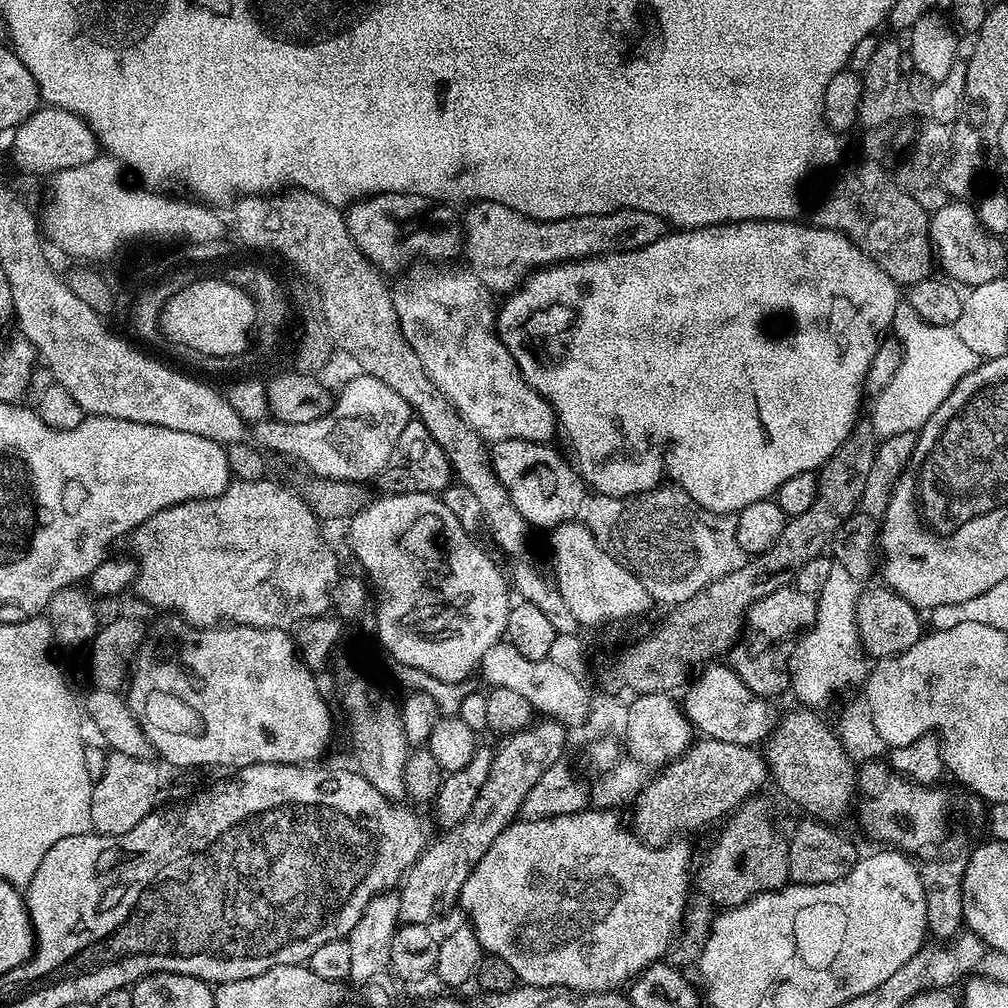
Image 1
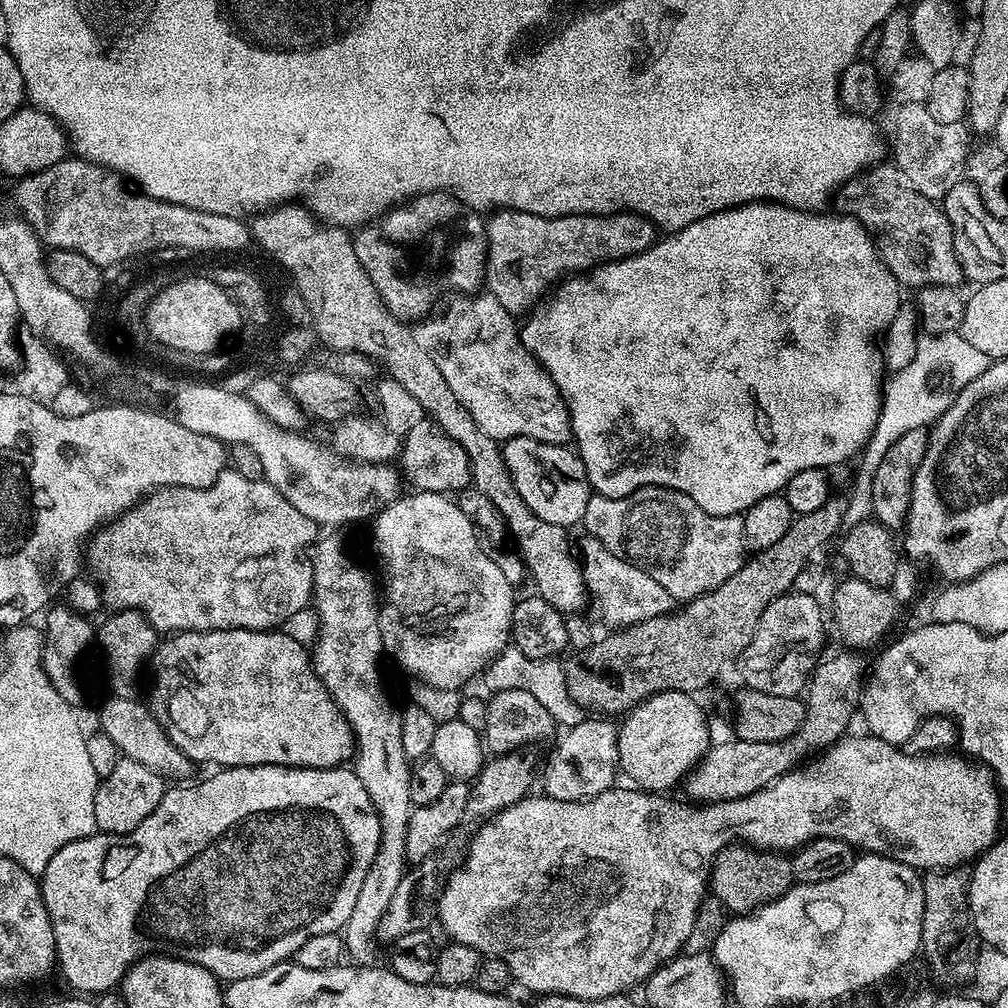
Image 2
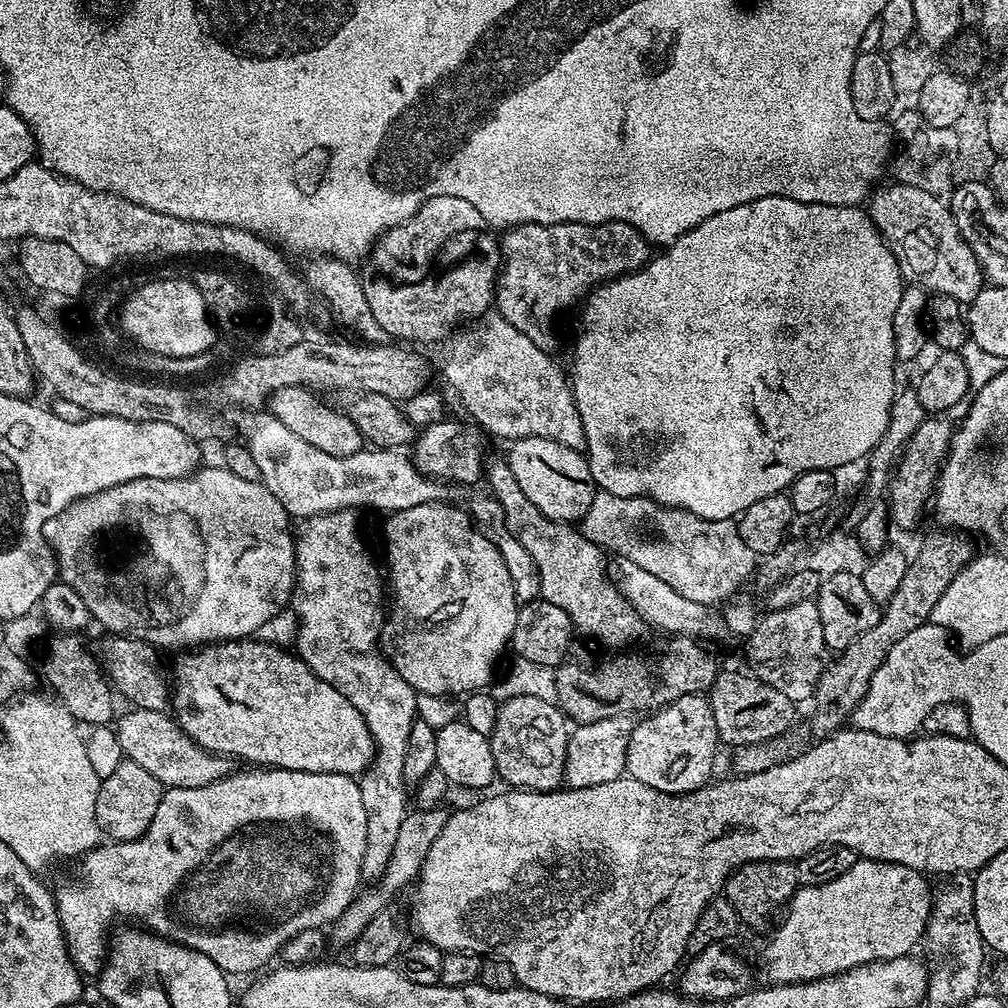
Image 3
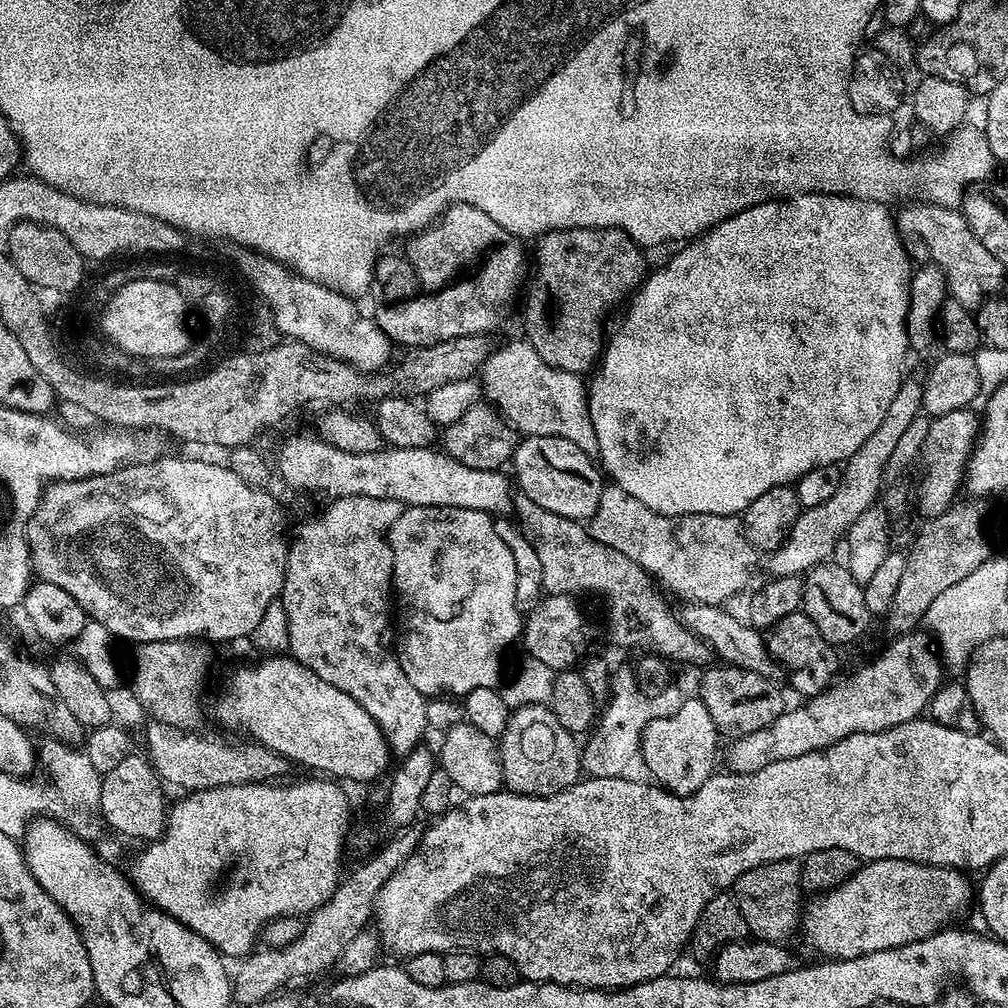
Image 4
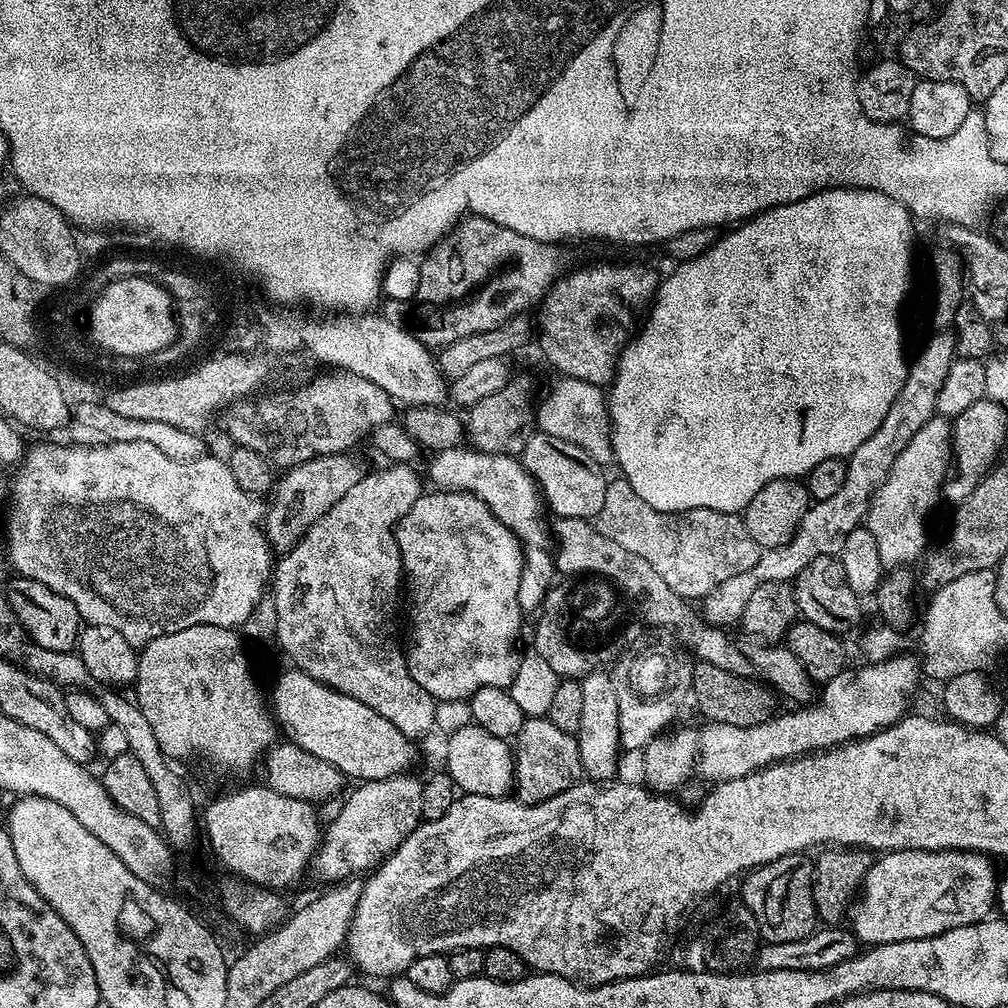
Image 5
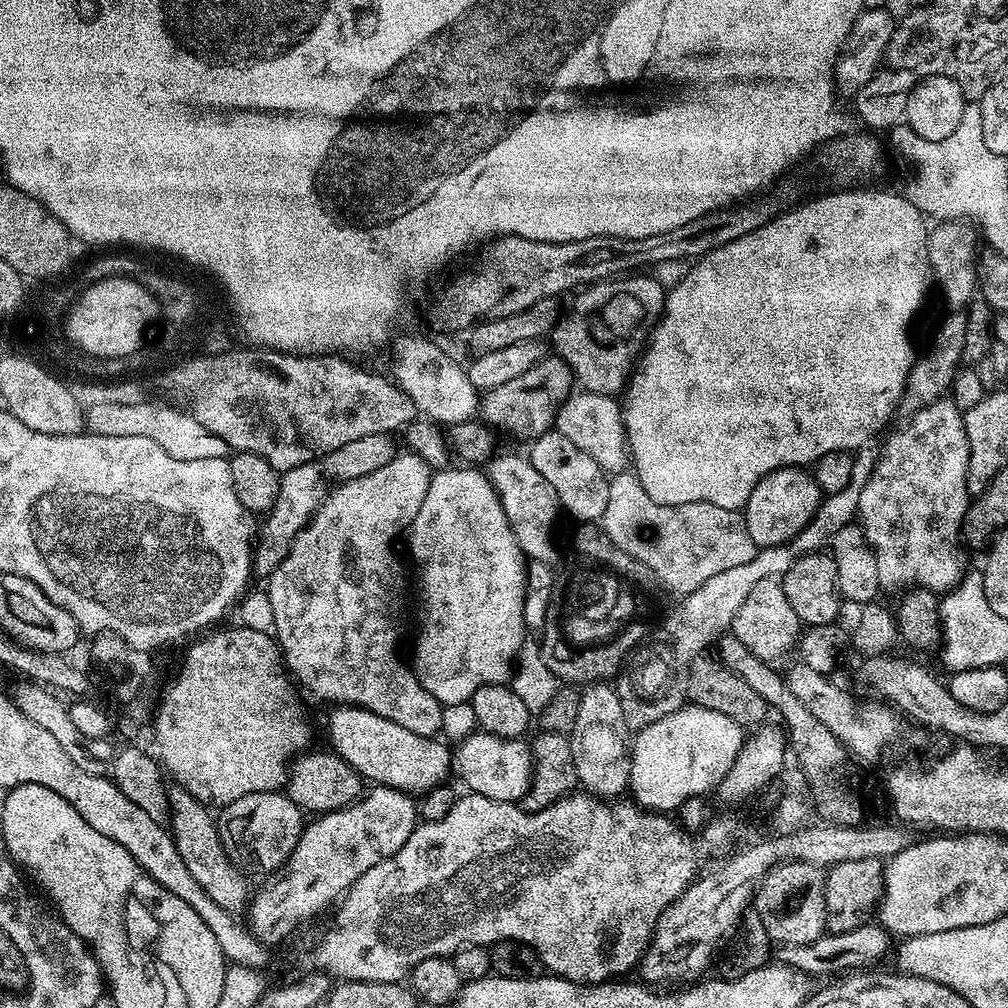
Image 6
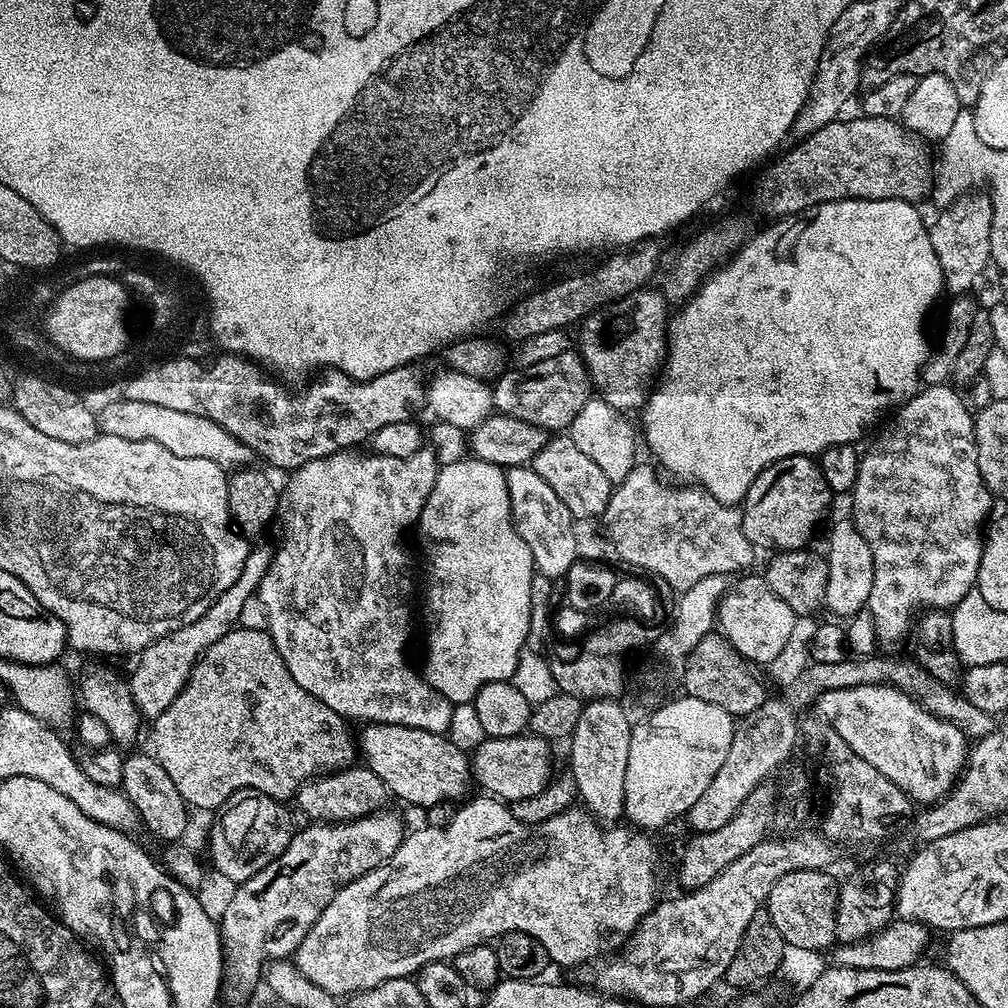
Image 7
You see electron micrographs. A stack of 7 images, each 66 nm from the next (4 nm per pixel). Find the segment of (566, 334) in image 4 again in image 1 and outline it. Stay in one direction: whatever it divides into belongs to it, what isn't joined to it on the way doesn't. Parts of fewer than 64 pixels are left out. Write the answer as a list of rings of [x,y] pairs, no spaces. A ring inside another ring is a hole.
[[[478,200],[467,205],[468,213],[462,223],[462,252],[468,255],[467,267],[493,294],[515,292],[518,282],[523,281],[533,270],[547,268],[550,264],[562,264],[566,260],[587,260],[589,256],[605,256],[611,252],[629,252],[635,248],[646,246],[650,242],[658,242],[658,238],[667,236],[670,231],[668,221],[658,214],[649,214],[647,210],[614,210],[610,214],[590,214],[565,220],[530,220],[518,210],[510,206],[502,206],[502,202]]]

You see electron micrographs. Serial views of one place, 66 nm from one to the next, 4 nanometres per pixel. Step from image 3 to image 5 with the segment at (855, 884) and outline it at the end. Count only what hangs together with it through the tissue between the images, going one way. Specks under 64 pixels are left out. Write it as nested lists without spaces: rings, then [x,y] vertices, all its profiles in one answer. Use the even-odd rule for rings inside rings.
[[[902,850],[885,852],[873,859],[864,883],[850,908],[850,930],[864,946],[906,942],[918,938],[930,938],[958,926],[979,924],[989,919],[996,904],[998,871],[991,859],[982,852],[923,852]]]

